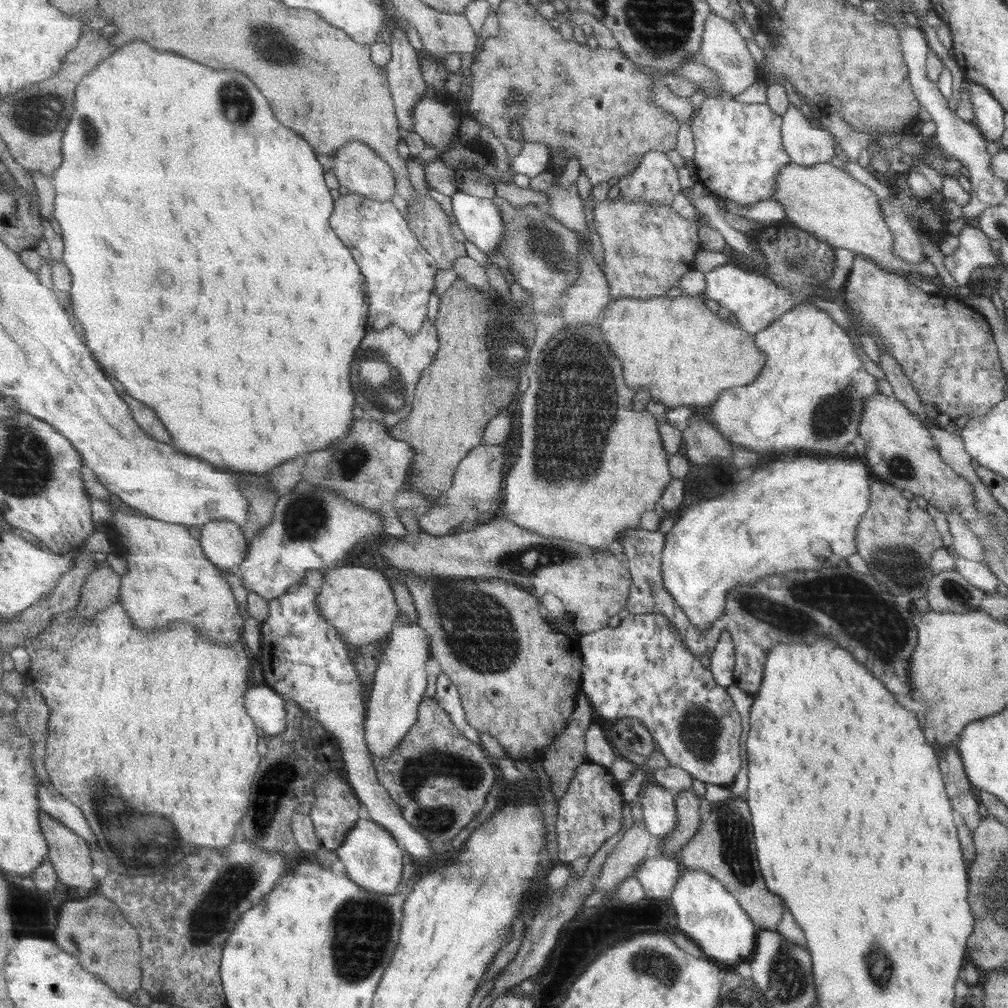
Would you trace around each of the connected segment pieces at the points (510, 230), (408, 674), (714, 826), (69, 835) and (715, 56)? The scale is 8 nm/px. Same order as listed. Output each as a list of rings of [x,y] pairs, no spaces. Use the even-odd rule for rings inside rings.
[[[501,197],[496,198],[496,201],[501,207],[507,232],[495,256],[488,257],[489,262],[495,263],[501,271],[511,272],[513,276],[517,276],[521,286],[537,294],[533,296],[533,310],[549,312],[555,300],[557,306],[559,301],[564,300],[571,286],[579,281],[579,272],[582,272],[579,270],[579,263],[585,249],[583,238],[575,230],[563,226],[550,213],[542,213],[533,203],[519,207],[512,206]]]
[[[410,622],[409,625],[395,626],[384,644],[384,655],[379,661],[374,683],[368,688],[368,706],[366,722],[366,741],[372,752],[372,756],[386,758],[395,752],[403,738],[414,728],[419,718],[419,705],[425,697],[425,688],[427,688],[427,668],[425,662],[432,658],[430,642],[427,642],[427,630],[419,623]]]
[[[743,798],[727,802],[727,804],[711,803],[711,810],[705,810],[704,806],[701,811],[702,820],[699,821],[699,829],[695,831],[695,837],[687,843],[678,854],[681,865],[689,867],[689,869],[701,869],[718,879],[725,889],[730,892],[738,901],[738,905],[753,920],[757,931],[770,930],[775,931],[779,919],[781,918],[782,907],[781,899],[775,893],[767,890],[763,882],[761,873],[755,862],[755,848],[753,848],[753,836],[751,836],[751,824],[749,824],[749,812],[745,802],[741,802]]]
[[[39,810],[40,825],[50,845],[49,859],[53,862],[62,884],[89,890],[92,893],[99,885],[93,876],[93,860],[90,845],[83,836],[77,836],[71,828],[57,818]]]
[[[713,12],[707,14],[705,18],[699,53],[702,66],[709,71],[714,71],[719,86],[726,91],[728,96],[739,94],[745,88],[757,82],[759,68],[749,55],[744,39],[737,33],[729,20],[720,18]]]

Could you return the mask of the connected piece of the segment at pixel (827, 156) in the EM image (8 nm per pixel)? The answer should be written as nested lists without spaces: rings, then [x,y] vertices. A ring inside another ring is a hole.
[[[788,102],[781,117],[780,140],[790,161],[799,166],[829,162],[835,155],[835,138],[821,127],[813,127],[799,108]]]

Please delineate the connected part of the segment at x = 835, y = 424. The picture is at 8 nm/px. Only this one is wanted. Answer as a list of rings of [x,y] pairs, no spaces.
[[[811,302],[794,304],[777,317],[774,324],[754,334],[759,351],[765,353],[763,368],[755,382],[737,386],[729,396],[719,396],[711,408],[711,418],[717,432],[729,444],[745,448],[757,454],[793,457],[799,454],[811,456],[844,455],[857,436],[857,426],[863,414],[863,400],[877,391],[877,379],[868,374],[857,356],[851,334],[839,327],[824,311]]]

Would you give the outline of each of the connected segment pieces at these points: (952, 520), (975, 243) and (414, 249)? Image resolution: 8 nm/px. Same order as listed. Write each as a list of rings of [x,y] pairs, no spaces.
[[[955,512],[945,515],[951,533],[951,553],[957,557],[985,564],[982,547],[978,544],[977,534],[973,534],[965,522]]]
[[[967,222],[956,237],[959,245],[943,259],[943,265],[958,290],[964,292],[973,268],[998,264],[999,258],[991,250],[989,238],[972,222]]]
[[[344,192],[334,201],[331,226],[363,266],[367,274],[371,318],[369,324],[375,330],[399,325],[407,333],[418,333],[427,320],[429,298],[436,287],[436,274],[440,269],[430,251],[419,242],[405,216],[393,202],[379,202],[355,192]]]

